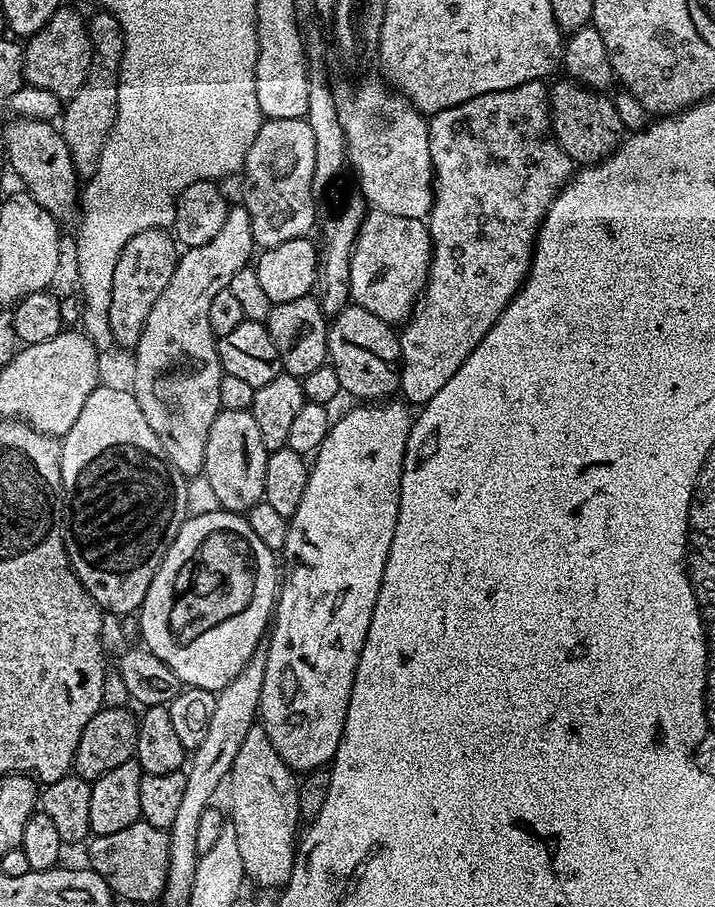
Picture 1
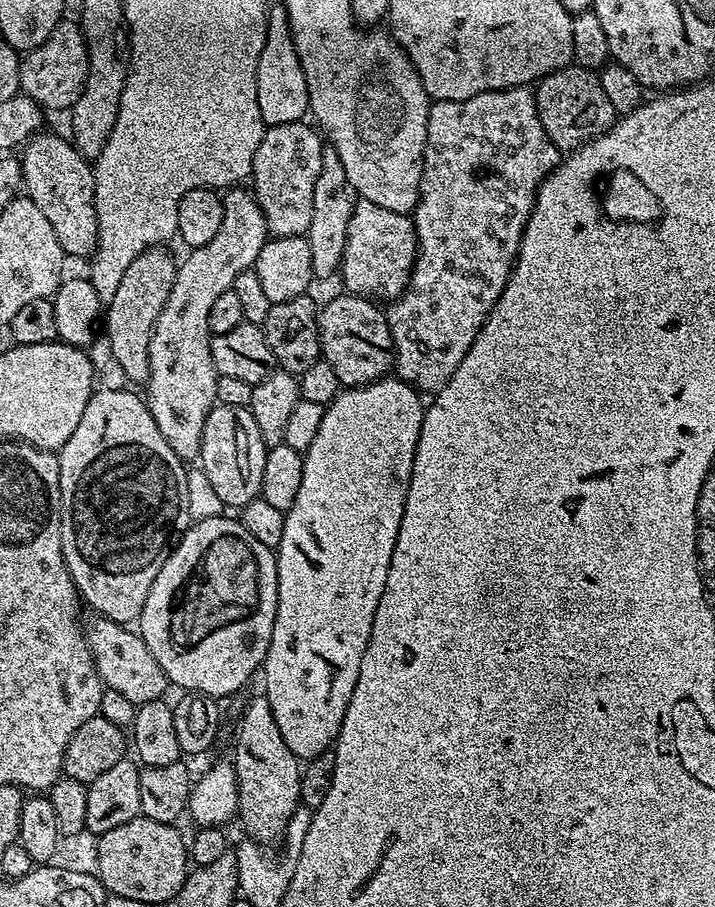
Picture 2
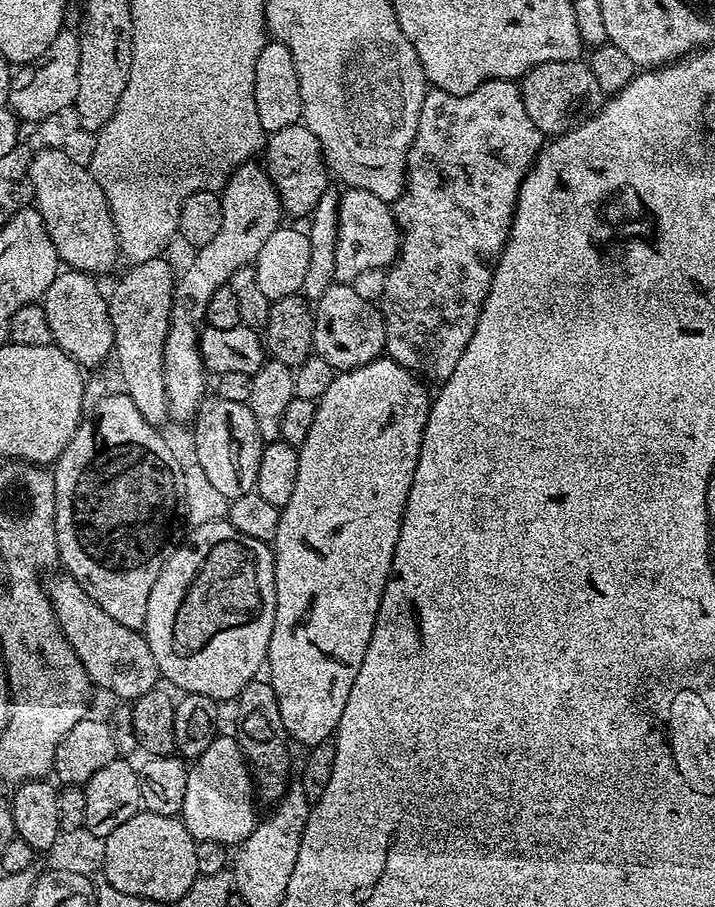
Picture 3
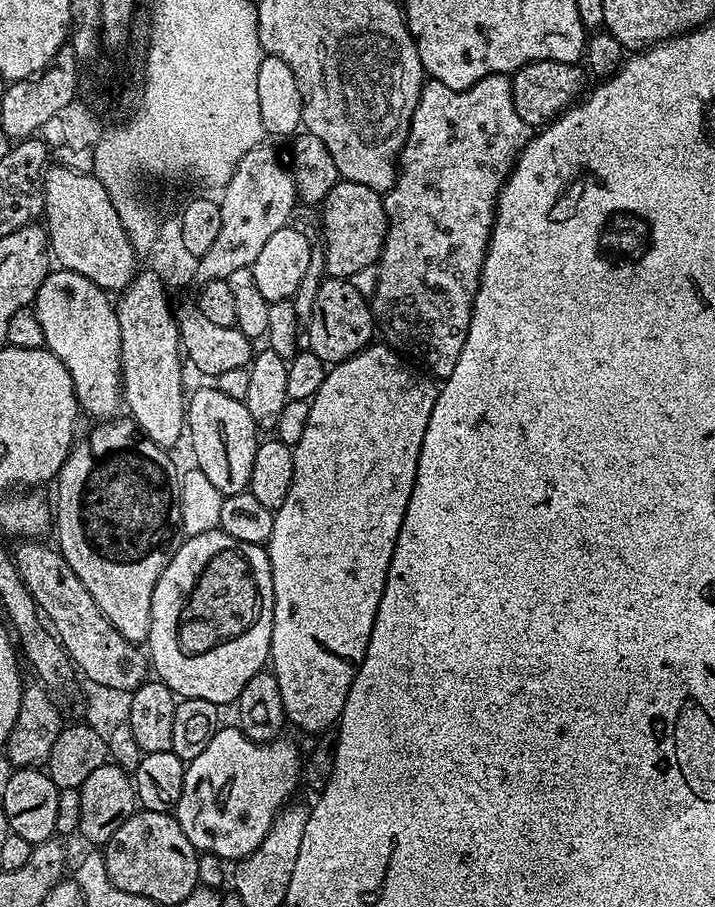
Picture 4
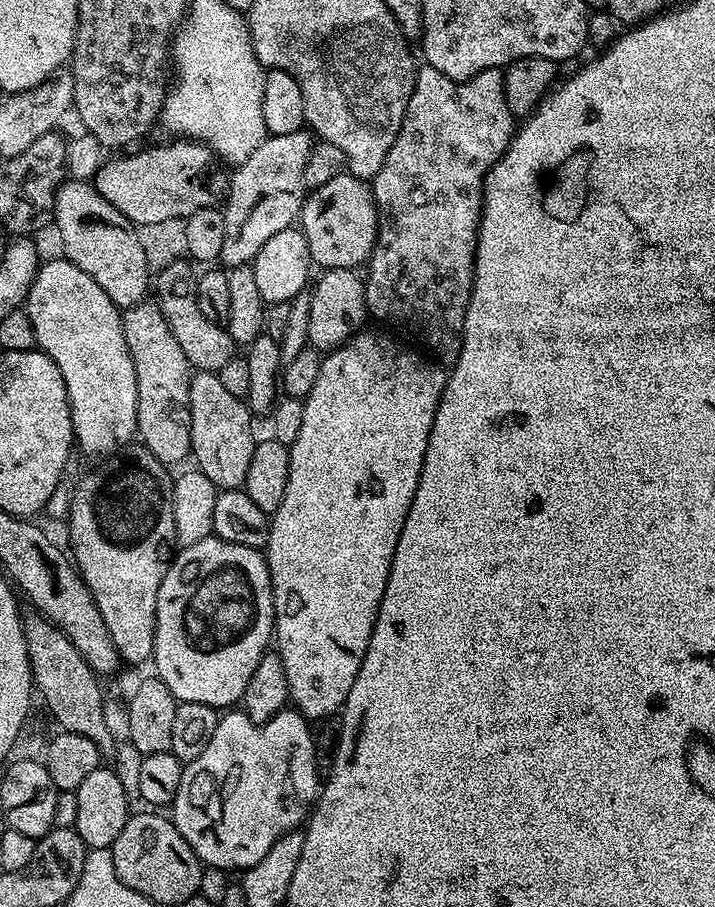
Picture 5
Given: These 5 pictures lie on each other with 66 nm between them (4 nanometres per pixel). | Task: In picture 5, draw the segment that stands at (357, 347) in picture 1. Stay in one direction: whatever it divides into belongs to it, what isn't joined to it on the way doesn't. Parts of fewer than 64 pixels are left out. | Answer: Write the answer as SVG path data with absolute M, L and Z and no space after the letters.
M330 268L321 271L319 275L310 288L312 297L308 342L311 347L327 354L333 348L340 348L365 327L364 320L369 319L368 304L364 301L364 280L359 271L351 268Z

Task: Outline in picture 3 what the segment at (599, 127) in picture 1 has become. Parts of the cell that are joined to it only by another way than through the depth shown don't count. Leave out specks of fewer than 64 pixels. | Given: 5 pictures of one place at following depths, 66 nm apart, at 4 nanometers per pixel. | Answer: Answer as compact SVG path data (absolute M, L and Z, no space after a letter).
M587 59L567 60L566 62L542 62L542 66L534 66L519 81L522 102L526 106L526 114L530 114L530 122L538 126L545 137L555 138L589 120L604 107L606 95L598 86L594 73Z

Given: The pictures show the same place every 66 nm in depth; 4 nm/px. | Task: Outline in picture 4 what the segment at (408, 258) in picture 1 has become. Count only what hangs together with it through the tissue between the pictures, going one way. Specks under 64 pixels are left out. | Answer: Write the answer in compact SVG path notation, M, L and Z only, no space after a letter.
M341 178L330 194L326 194L320 210L320 224L324 227L324 271L329 277L356 278L363 268L371 264L373 267L379 261L388 229L381 193L370 190L370 186Z

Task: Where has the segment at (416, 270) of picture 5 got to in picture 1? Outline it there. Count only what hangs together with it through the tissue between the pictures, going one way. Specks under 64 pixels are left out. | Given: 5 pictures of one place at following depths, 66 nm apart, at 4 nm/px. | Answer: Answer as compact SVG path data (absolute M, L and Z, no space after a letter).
M531 80L522 86L514 86L510 90L498 90L490 94L482 94L478 98L470 98L470 102L462 102L458 106L450 106L446 110L435 113L428 120L428 141L430 142L430 158L432 159L432 178L434 181L434 195L432 210L426 217L428 233L432 239L432 265L428 268L428 281L424 283L424 291L412 307L408 319L399 329L400 338L400 386L404 392L403 399L409 405L423 406L428 403L454 374L470 358L470 354L486 338L486 334L498 322L498 318L506 310L506 306L516 297L516 292L524 285L524 279L532 265L532 250L536 247L536 237L540 235L540 224L548 213L548 207L560 193L560 189L571 181L574 175L574 165L569 156L562 151L550 131L550 105L548 102L549 89L539 80Z

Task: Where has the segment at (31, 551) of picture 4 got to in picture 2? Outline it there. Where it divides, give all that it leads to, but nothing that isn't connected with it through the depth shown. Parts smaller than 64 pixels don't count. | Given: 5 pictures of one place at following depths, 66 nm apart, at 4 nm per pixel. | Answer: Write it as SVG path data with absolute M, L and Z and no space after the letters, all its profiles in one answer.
M99 614L91 618L93 620L86 624L86 635L94 666L104 681L104 687L124 694L137 706L161 699L165 695L164 691L170 688L170 681L162 666L158 666L158 658L150 654L150 646L146 646L139 631L129 630L125 625L116 624Z

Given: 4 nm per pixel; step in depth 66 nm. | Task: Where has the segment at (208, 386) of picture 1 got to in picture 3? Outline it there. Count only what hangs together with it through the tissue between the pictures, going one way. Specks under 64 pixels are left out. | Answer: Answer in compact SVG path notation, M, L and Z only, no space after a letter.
M256 162L241 164L225 182L219 198L222 202L222 230L218 230L218 234L214 234L214 238L210 238L206 246L198 249L196 257L189 262L188 269L181 276L179 273L172 293L172 313L168 319L168 333L164 339L164 389L168 399L166 405L168 415L173 421L175 419L191 421L200 409L200 401L206 395L204 389L206 369L200 357L200 334L206 314L206 302L210 302L214 290L225 287L231 281L233 274L239 268L247 268L255 261L258 250L262 250L262 242L266 242L266 238L270 238L270 234L274 234L274 230L282 224L280 196L271 184L267 171L261 165L259 168Z

